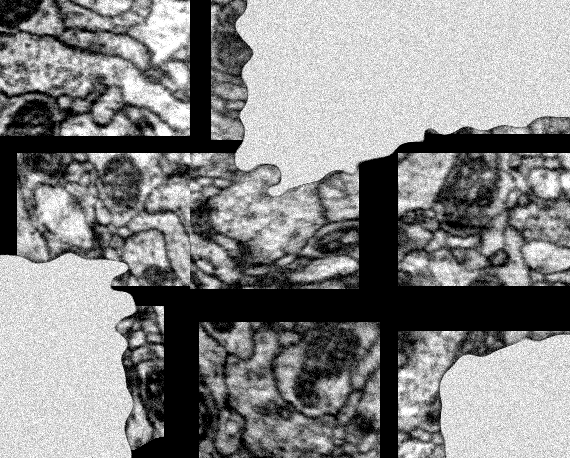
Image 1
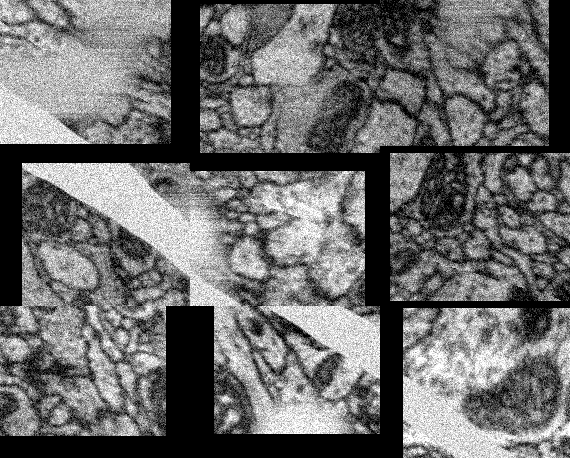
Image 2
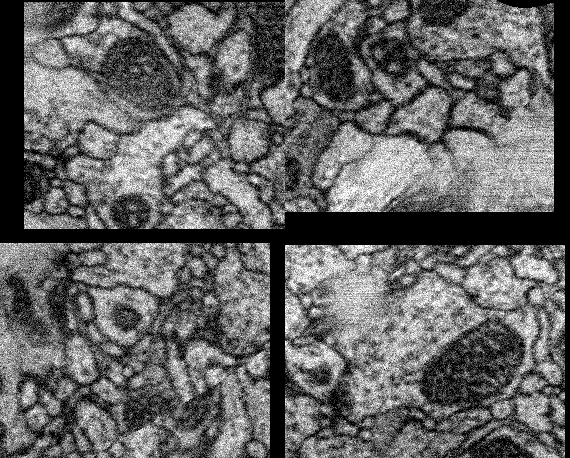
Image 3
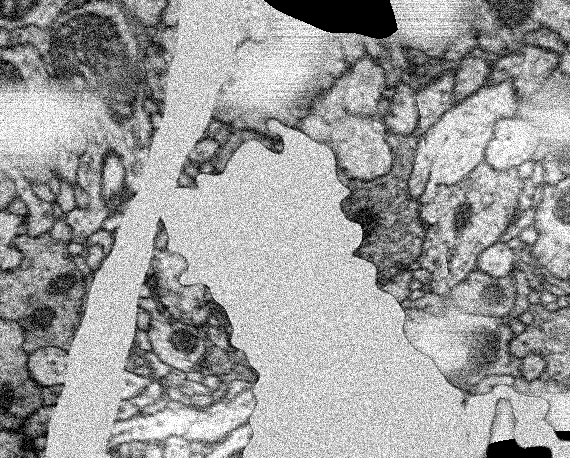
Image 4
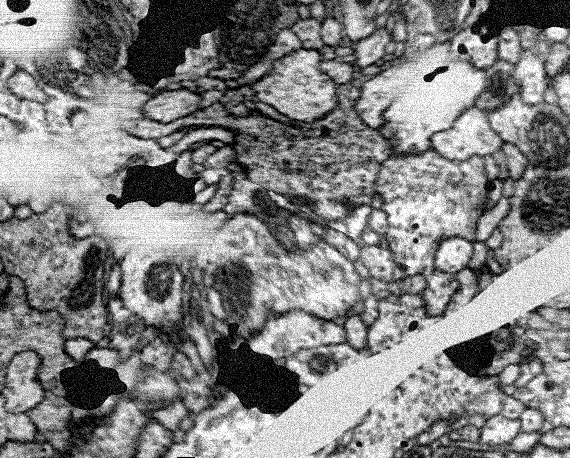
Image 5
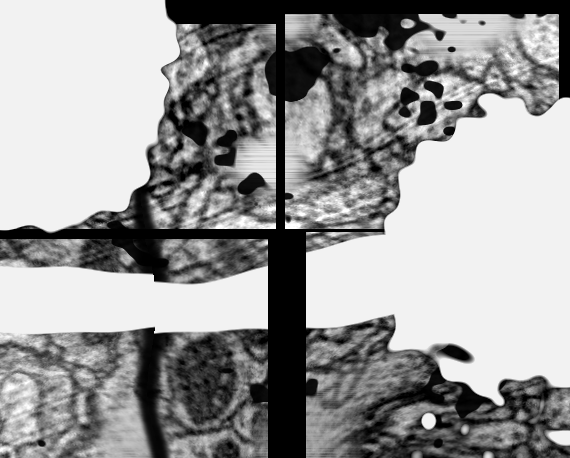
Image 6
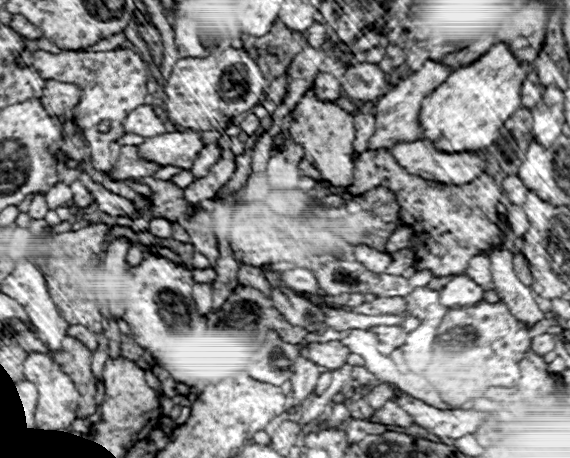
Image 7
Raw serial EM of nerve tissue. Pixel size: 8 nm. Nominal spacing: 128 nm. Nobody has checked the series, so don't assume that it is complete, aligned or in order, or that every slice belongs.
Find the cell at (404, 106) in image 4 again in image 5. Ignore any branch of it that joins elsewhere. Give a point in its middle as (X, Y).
(340, 71)

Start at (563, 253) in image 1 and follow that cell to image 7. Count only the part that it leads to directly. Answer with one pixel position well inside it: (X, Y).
(460, 292)

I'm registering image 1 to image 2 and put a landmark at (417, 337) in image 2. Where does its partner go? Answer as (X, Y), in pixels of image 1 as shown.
(370, 345)

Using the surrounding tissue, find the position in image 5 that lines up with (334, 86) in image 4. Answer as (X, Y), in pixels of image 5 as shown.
(286, 49)

